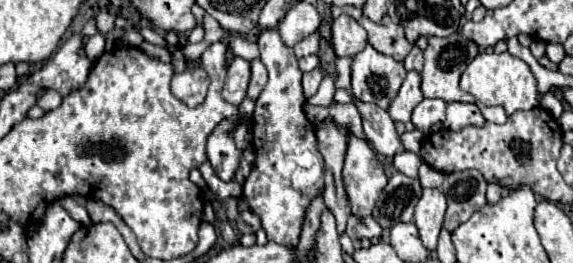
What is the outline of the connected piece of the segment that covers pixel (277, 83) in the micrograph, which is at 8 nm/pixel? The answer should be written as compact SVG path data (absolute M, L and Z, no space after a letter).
M276 29L258 33L260 59L268 69L268 83L256 99L252 115L256 169L244 183L244 199L262 219L262 227L270 241L280 245L298 245L304 211L310 199L324 189L323 158L316 149L316 135L302 111L302 73L296 55L280 41Z

